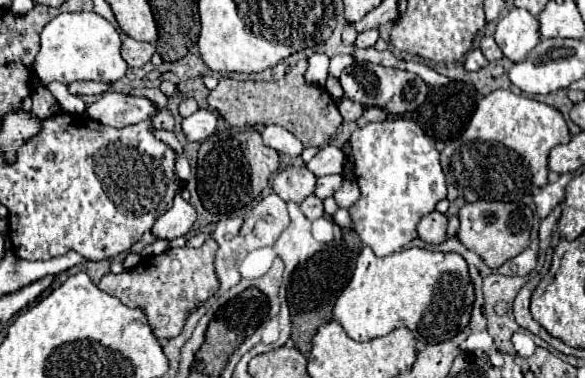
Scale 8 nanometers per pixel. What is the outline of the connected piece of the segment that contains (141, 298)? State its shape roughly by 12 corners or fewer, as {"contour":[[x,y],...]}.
{"contour":[[217,241],[167,249],[99,289],[141,307],[159,339],[219,289]]}

